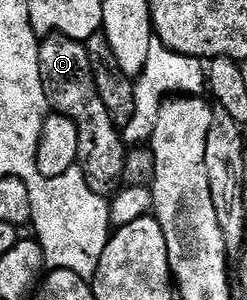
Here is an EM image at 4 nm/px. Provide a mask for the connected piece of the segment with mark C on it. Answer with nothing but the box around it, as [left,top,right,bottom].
[38,34,128,196]

